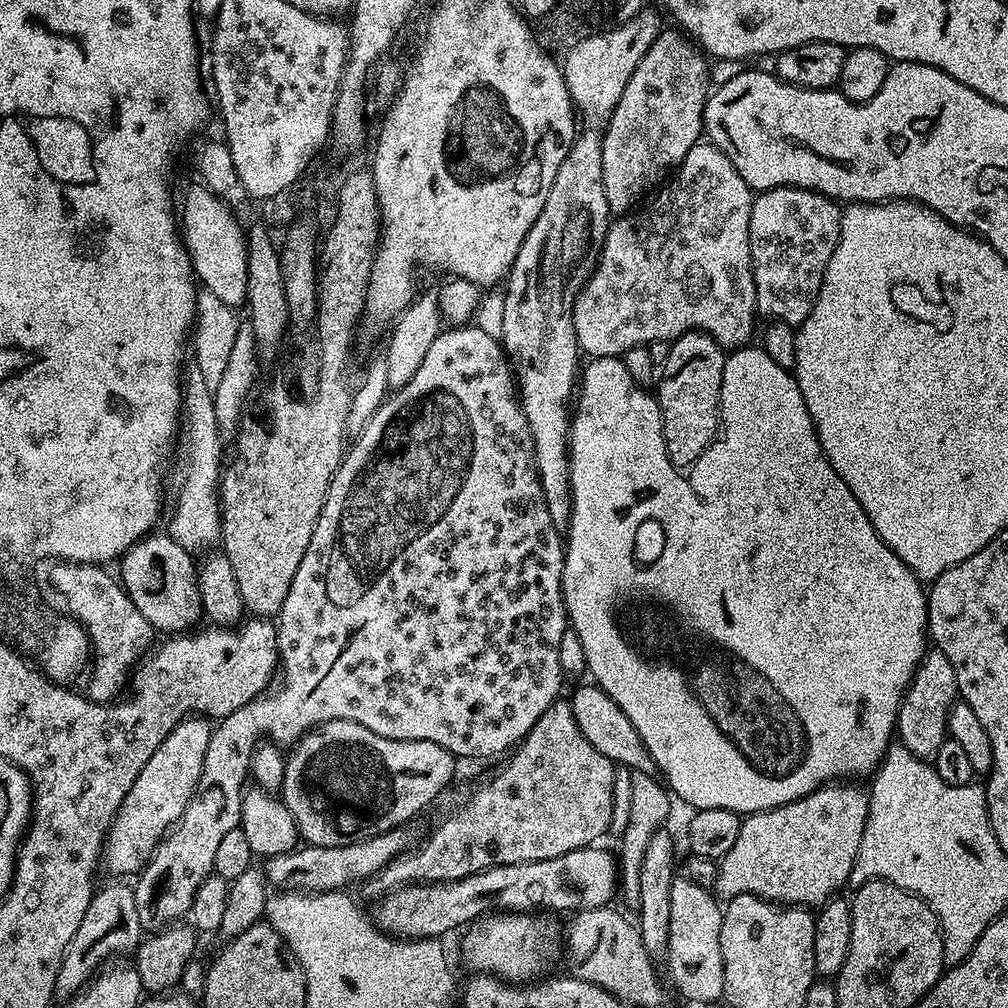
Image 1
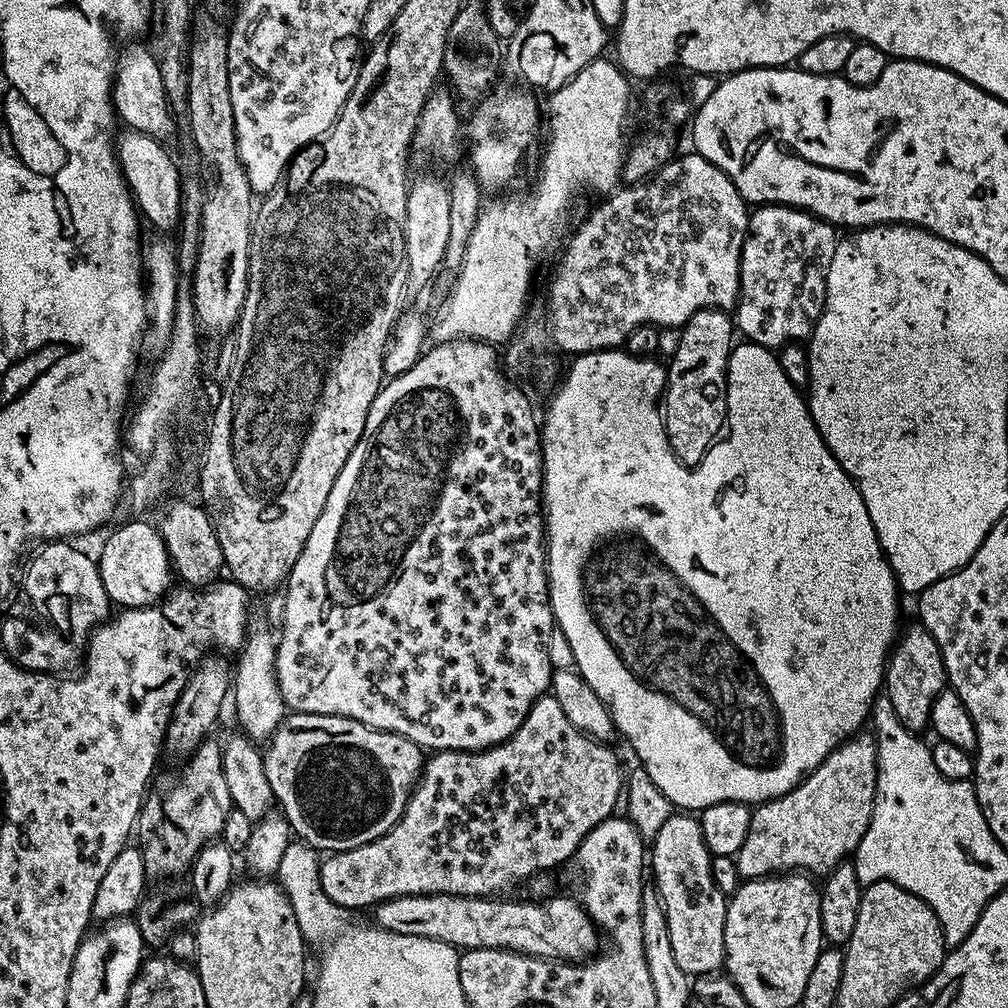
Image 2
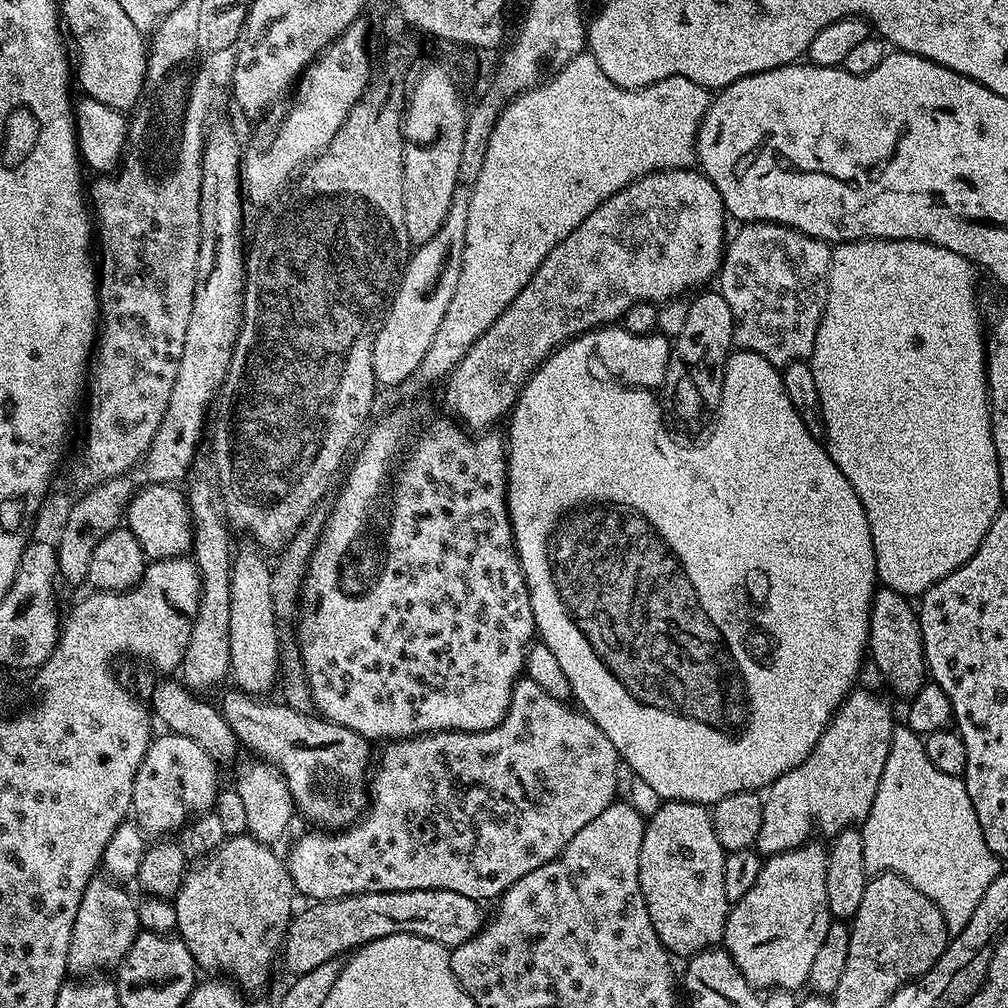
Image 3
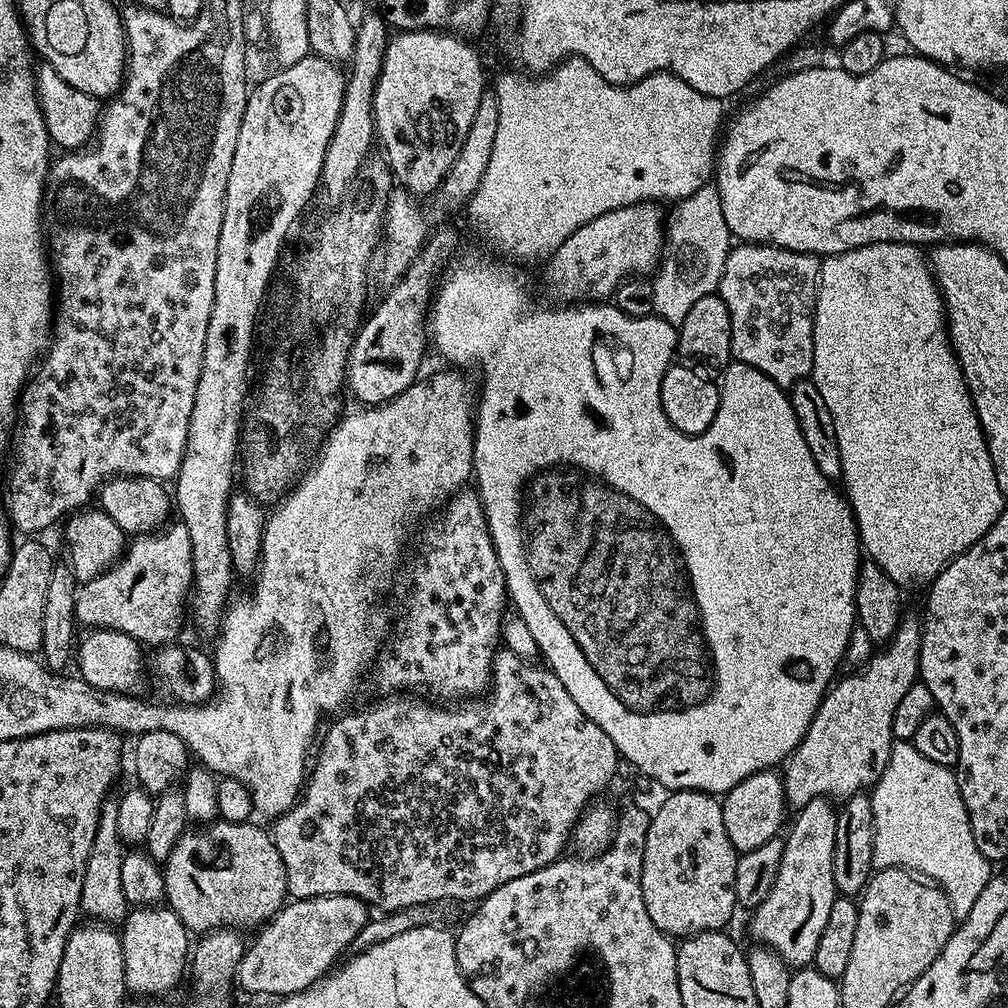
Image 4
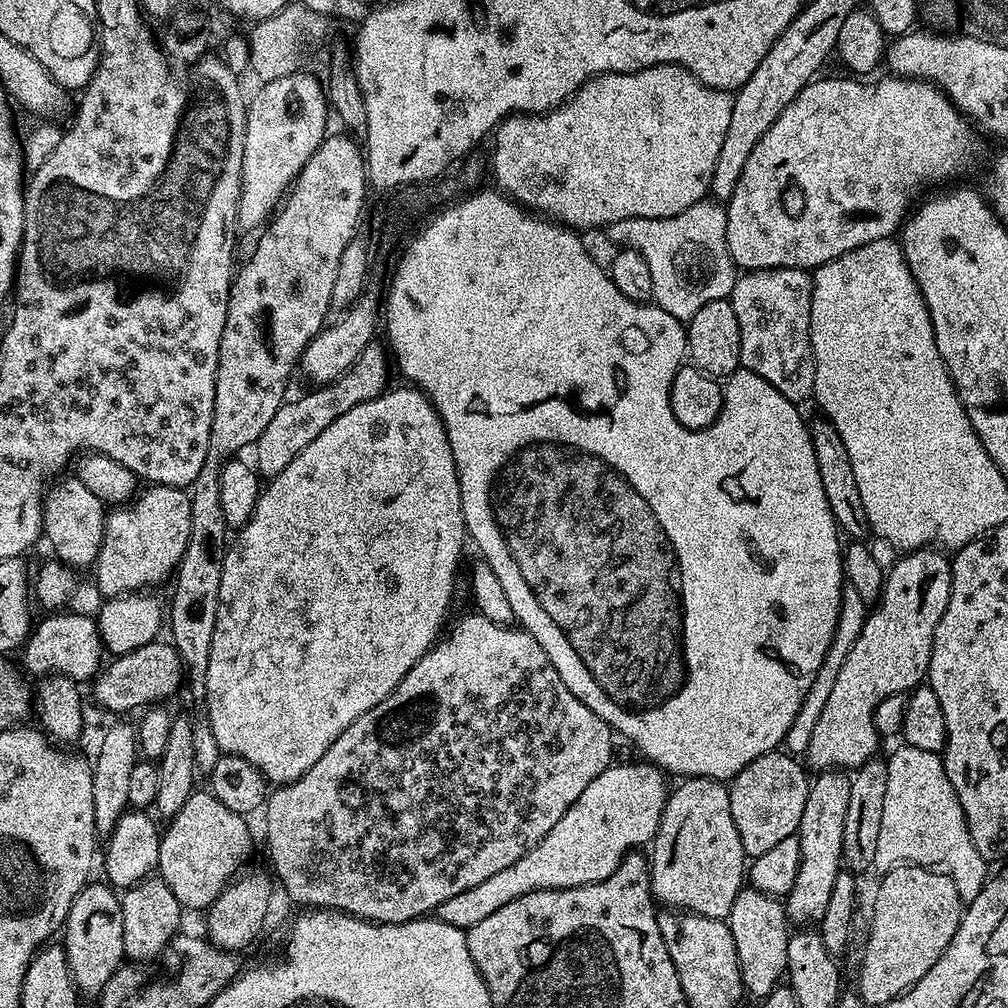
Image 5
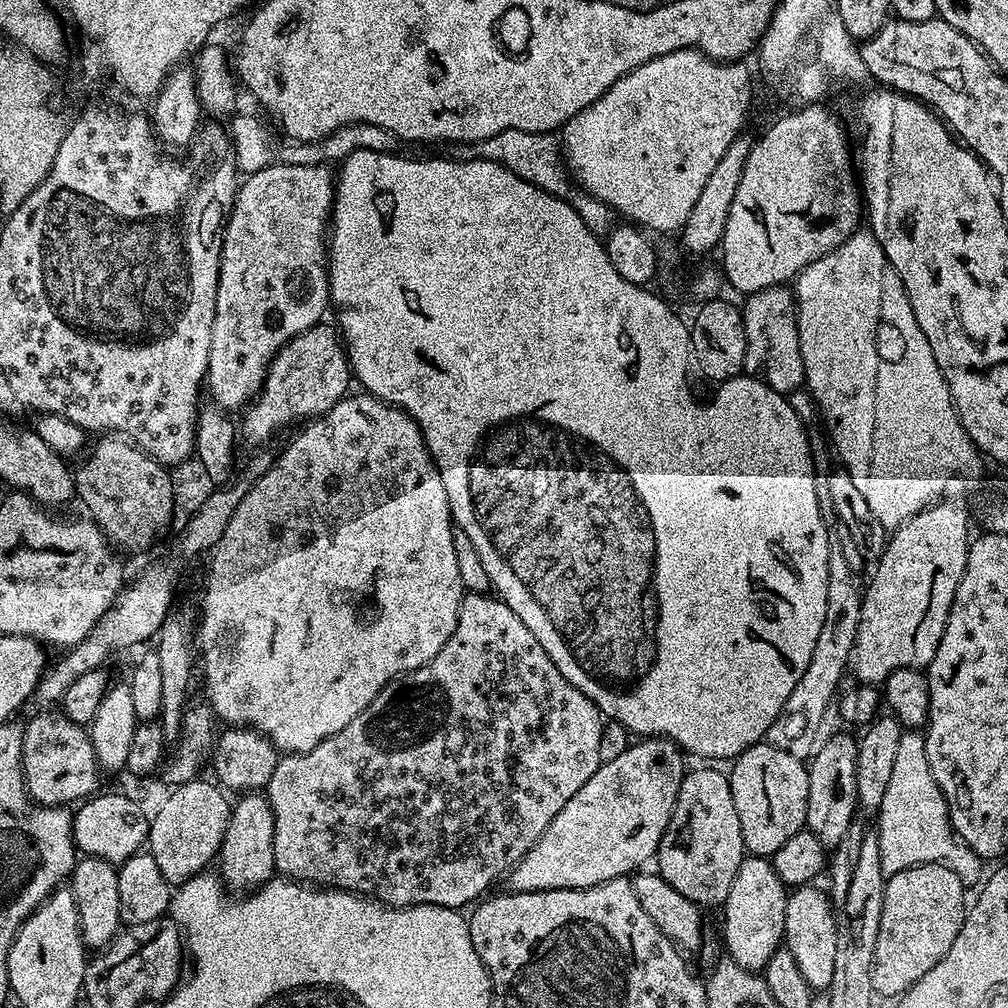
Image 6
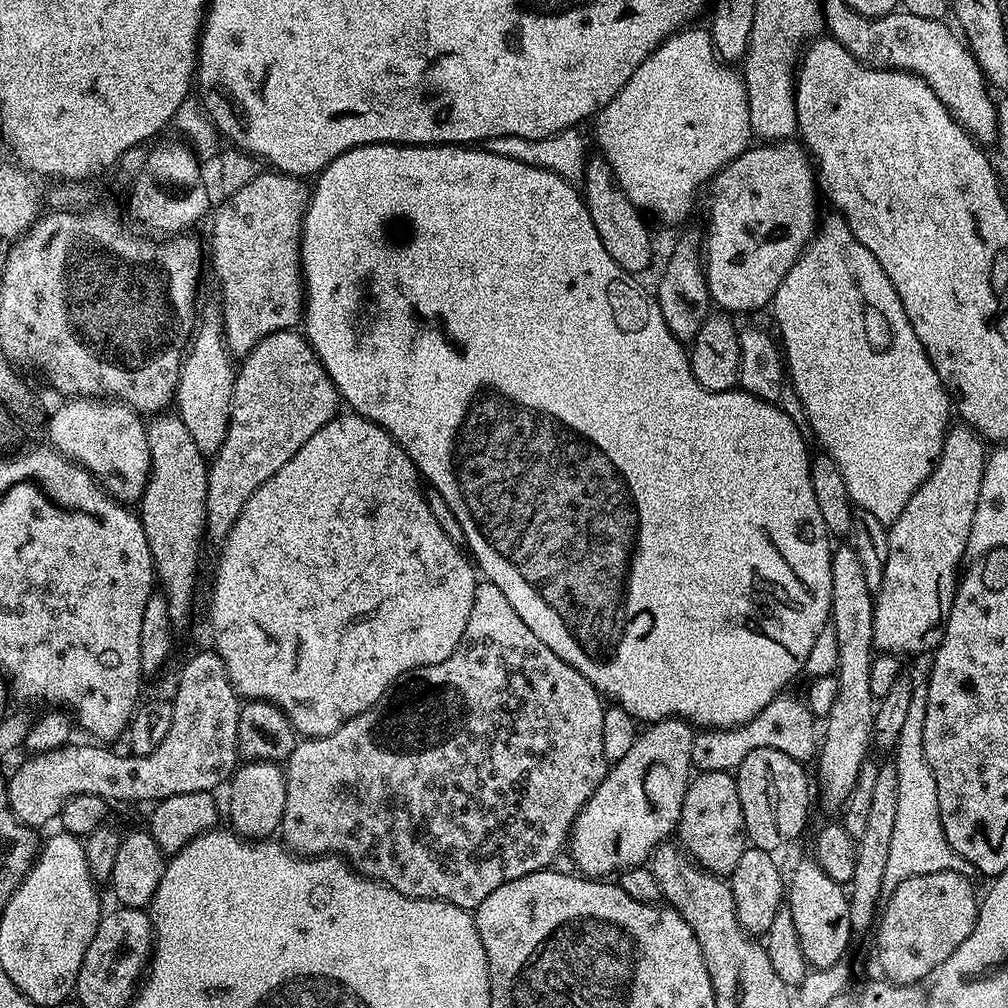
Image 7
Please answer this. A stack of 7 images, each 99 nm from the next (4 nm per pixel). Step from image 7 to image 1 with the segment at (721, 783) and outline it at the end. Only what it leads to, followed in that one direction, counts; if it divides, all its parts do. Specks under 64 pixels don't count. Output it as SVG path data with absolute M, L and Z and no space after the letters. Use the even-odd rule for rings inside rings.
M687 878L673 879L670 886L670 942L666 957L668 976L673 986L696 1004L712 1004L724 994L720 945L723 917L721 901L709 889Z

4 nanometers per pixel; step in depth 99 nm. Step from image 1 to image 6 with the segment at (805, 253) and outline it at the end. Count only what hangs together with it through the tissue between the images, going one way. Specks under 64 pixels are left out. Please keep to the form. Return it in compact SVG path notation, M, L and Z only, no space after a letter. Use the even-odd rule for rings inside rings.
M779 286L753 292L743 301L742 311L748 343L747 371L766 381L776 392L792 394L795 388L803 389L804 363L798 338L796 298L793 289Z

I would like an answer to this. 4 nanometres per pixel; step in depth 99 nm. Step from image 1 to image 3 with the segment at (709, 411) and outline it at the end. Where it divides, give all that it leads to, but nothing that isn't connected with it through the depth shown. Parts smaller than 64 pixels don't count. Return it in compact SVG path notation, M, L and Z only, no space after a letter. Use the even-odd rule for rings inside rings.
M719 290L701 291L701 296L693 295L688 304L685 326L682 332L671 341L666 356L666 388L672 391L672 404L684 420L692 420L704 404L719 401L724 388L724 367L728 353L733 351L733 319L730 306Z

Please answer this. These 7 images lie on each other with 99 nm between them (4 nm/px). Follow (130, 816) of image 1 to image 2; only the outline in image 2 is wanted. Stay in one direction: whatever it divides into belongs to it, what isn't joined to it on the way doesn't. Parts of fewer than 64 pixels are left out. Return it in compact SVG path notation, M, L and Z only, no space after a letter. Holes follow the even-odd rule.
M212 654L200 661L189 676L178 702L172 707L172 717L164 735L164 748L179 758L187 758L195 752L198 745L209 739L212 727L224 708L224 700L230 696L230 668Z

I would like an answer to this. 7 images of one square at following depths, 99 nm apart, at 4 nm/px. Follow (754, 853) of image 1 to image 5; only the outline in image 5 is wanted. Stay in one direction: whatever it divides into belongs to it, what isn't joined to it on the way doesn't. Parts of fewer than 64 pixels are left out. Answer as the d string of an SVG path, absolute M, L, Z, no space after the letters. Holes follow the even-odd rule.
M932 546L917 548L899 558L901 560L893 568L887 569L880 598L867 613L857 641L843 653L830 698L827 699L810 737L806 753L809 769L855 770L867 760L873 759L877 755L876 747L880 744L880 736L876 733L876 707L899 692L911 692L928 675L934 630L938 630L938 622L942 622L942 614L946 614L946 602L950 602L952 566L949 557Z

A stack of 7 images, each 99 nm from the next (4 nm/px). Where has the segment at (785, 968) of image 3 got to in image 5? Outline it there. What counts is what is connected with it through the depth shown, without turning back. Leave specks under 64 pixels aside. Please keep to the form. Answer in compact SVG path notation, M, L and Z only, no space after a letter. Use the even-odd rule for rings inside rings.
M824 770L811 777L806 806L800 823L800 865L798 878L786 897L786 915L793 925L812 926L826 914L834 878L842 870L842 830L846 826L846 809L850 803L850 776L844 770Z

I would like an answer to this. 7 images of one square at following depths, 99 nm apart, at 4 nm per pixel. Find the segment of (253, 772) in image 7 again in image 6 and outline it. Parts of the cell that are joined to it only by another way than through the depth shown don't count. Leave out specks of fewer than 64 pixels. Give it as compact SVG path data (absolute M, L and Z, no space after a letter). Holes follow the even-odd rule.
M244 794L240 800L231 805L232 813L226 826L224 841L218 853L219 873L222 880L229 889L237 888L237 893L248 894L257 888L261 888L267 880L273 879L276 872L274 862L274 810L270 806L267 795L264 794Z

